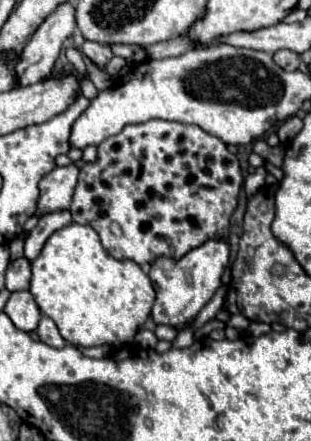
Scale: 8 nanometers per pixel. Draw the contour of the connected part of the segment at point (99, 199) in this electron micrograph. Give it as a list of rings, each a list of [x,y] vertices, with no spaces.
[[[150,120],[126,126],[120,134],[106,138],[98,146],[98,160],[80,168],[70,214],[76,224],[94,228],[102,246],[114,258],[134,260],[142,268],[148,268],[160,256],[180,258],[210,238],[226,238],[240,186],[242,172],[238,158],[228,152],[220,138],[206,134],[194,124]]]

